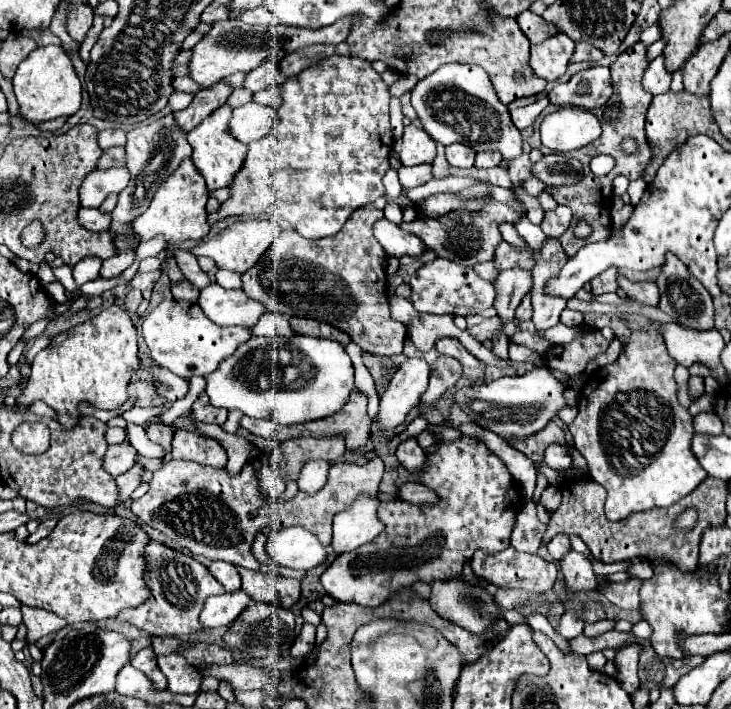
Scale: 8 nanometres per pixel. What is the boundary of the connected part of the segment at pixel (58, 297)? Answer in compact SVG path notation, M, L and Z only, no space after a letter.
M60 282L50 283L45 287L45 289L48 295L50 295L50 297L54 299L56 303L61 304L67 301L67 297L65 295L65 288Z

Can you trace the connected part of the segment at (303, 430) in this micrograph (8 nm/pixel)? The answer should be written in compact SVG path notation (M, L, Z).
M352 391L348 403L338 413L334 413L326 419L316 419L316 421L308 421L308 423L300 425L298 435L320 437L320 435L340 433L346 437L348 449L358 449L358 447L366 445L366 441L370 437L370 419L366 415L366 405L368 405L366 395Z

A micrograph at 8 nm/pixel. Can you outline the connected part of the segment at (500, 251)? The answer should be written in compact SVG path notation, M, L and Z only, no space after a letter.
M502 241L502 243L496 247L496 251L494 251L492 263L496 265L498 271L506 271L506 269L514 269L514 267L532 269L532 251L530 251L530 249L518 251L518 249L514 249L512 245L508 245L506 241Z

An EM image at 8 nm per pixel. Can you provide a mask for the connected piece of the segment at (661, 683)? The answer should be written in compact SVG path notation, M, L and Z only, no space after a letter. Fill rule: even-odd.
M644 647L640 653L640 681L648 689L662 689L662 687L674 687L682 675L692 671L696 665L700 665L704 659L694 655L688 659L670 659L670 657L660 657L652 651L652 647Z

